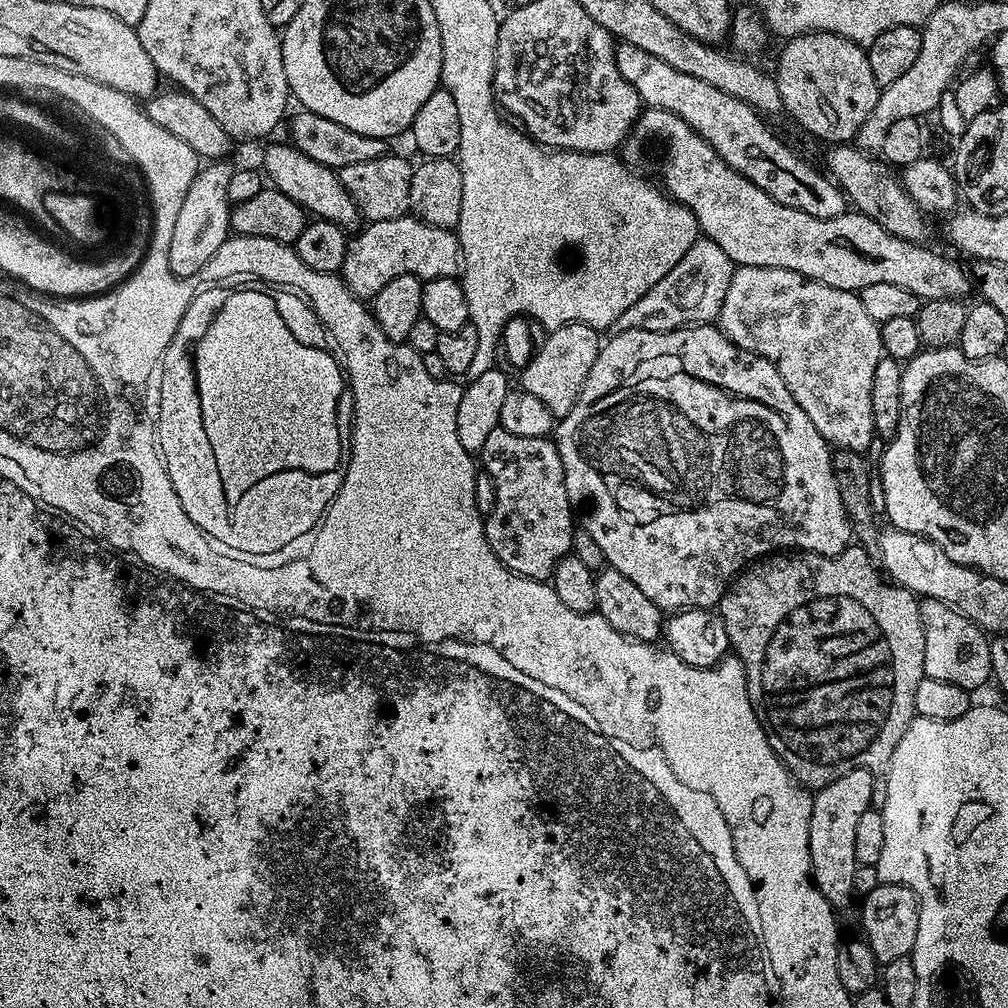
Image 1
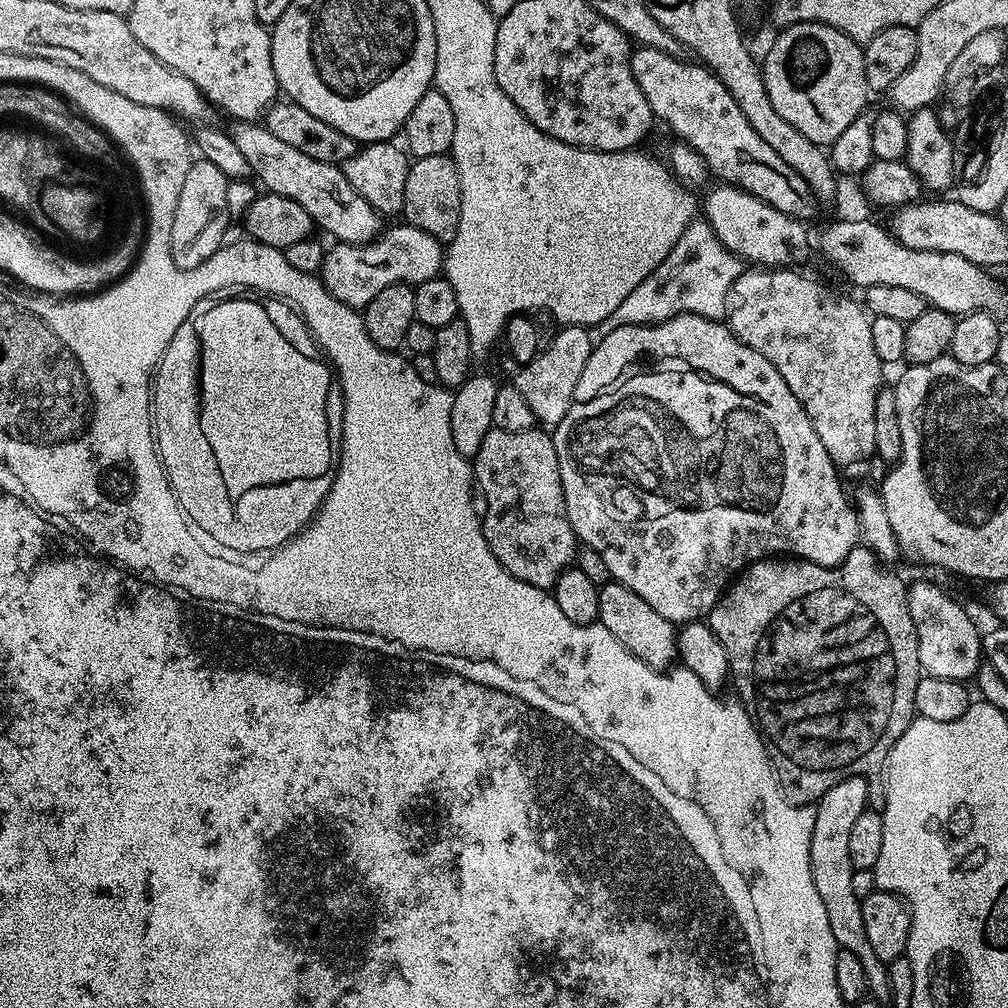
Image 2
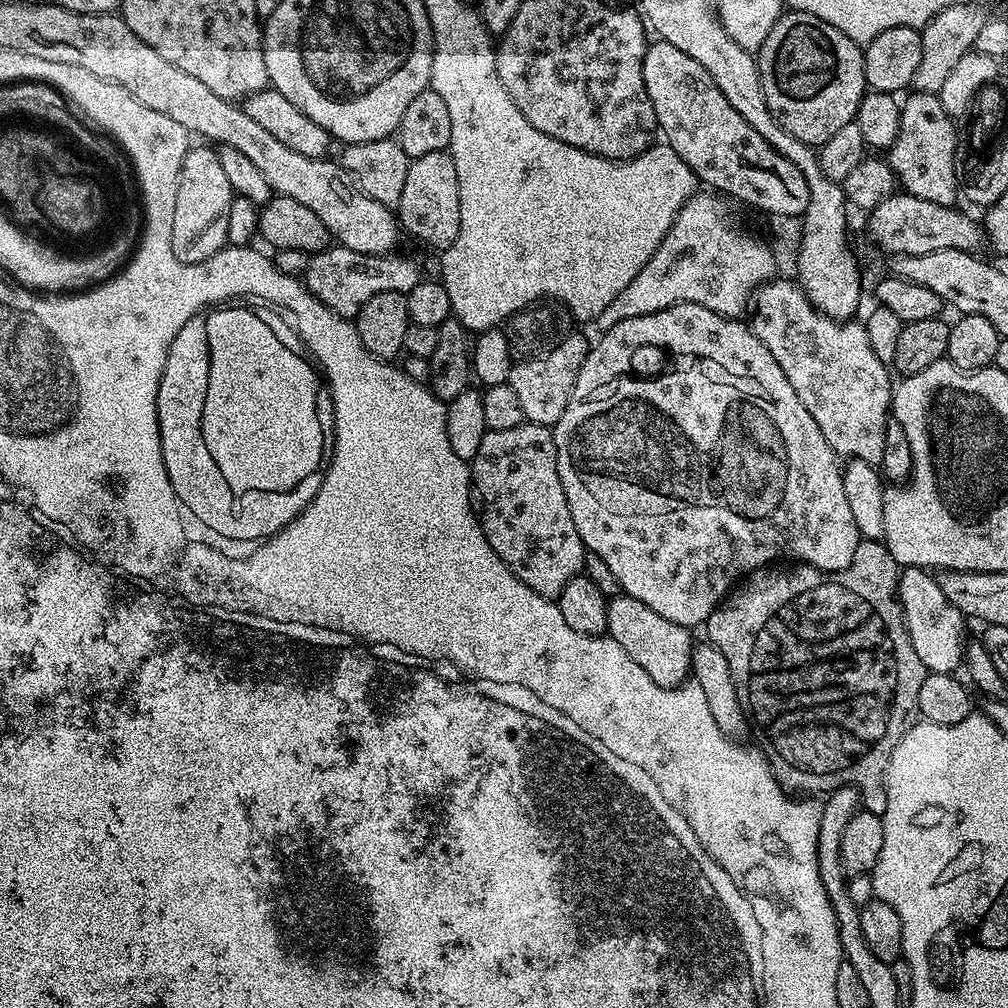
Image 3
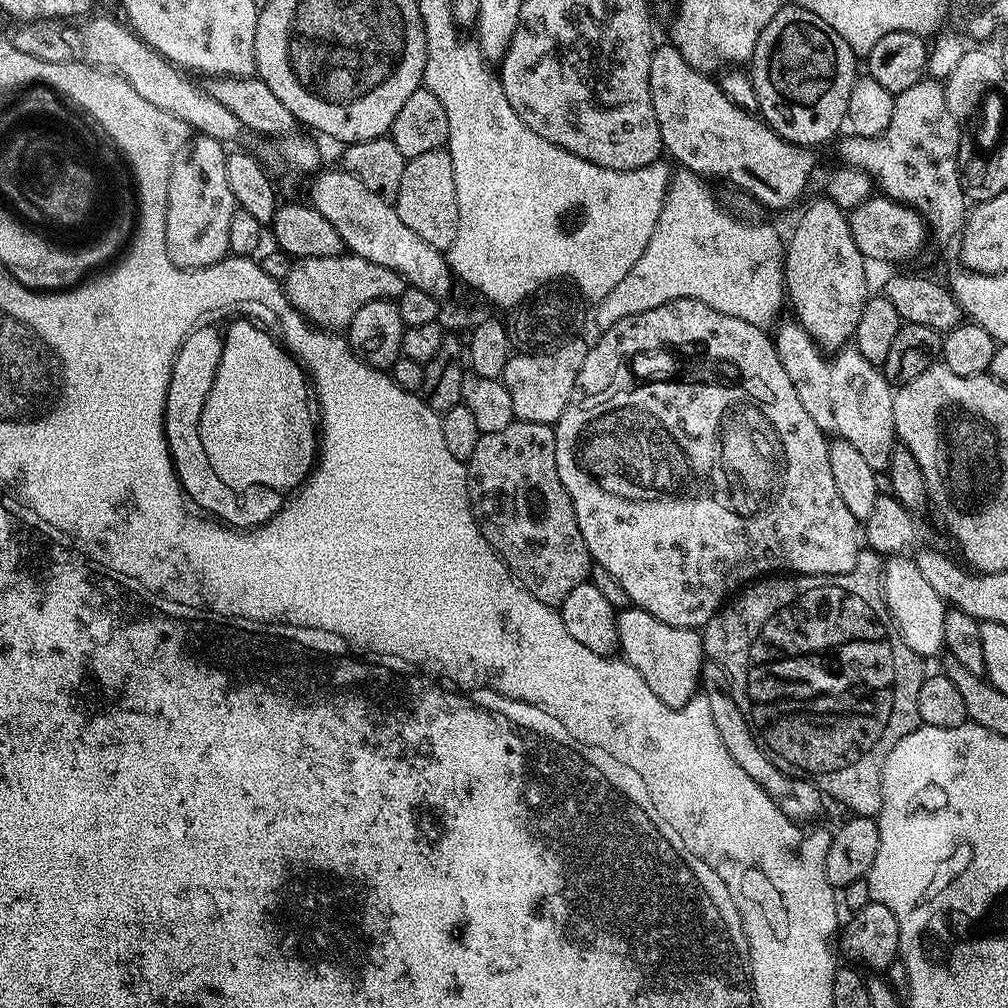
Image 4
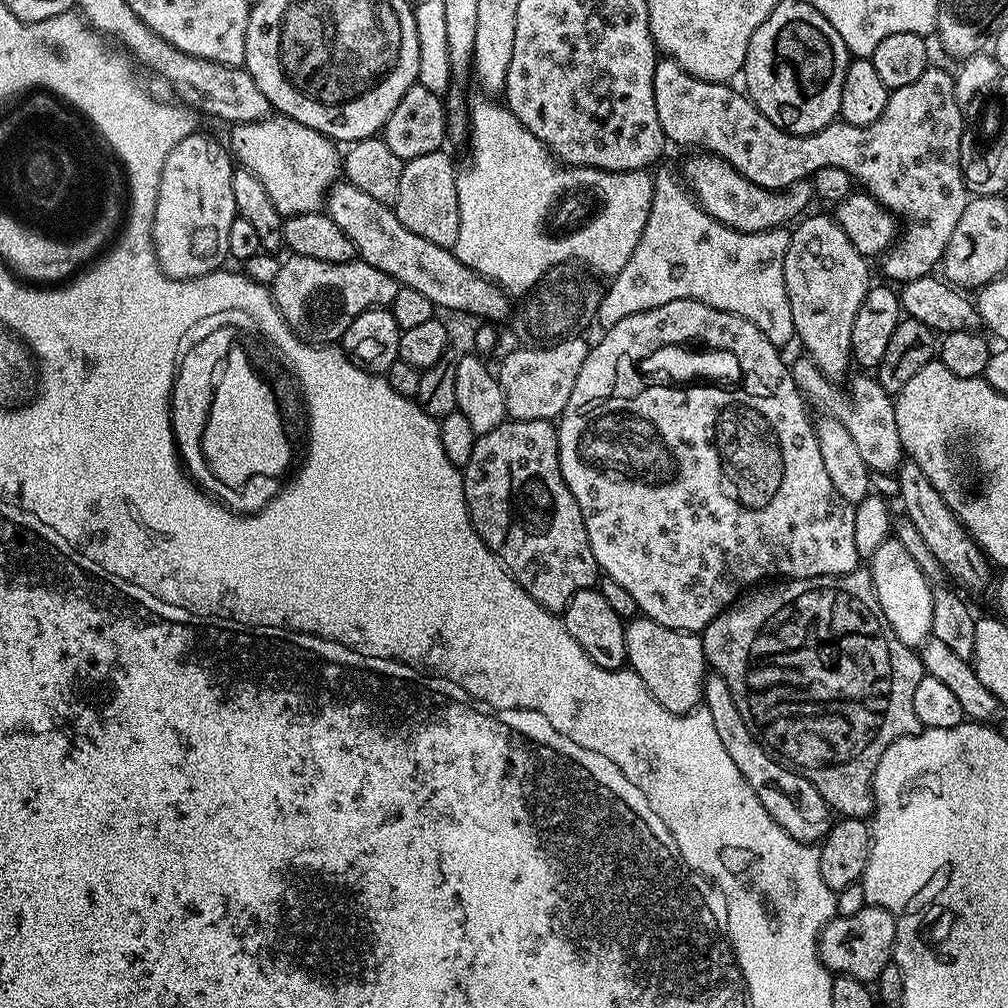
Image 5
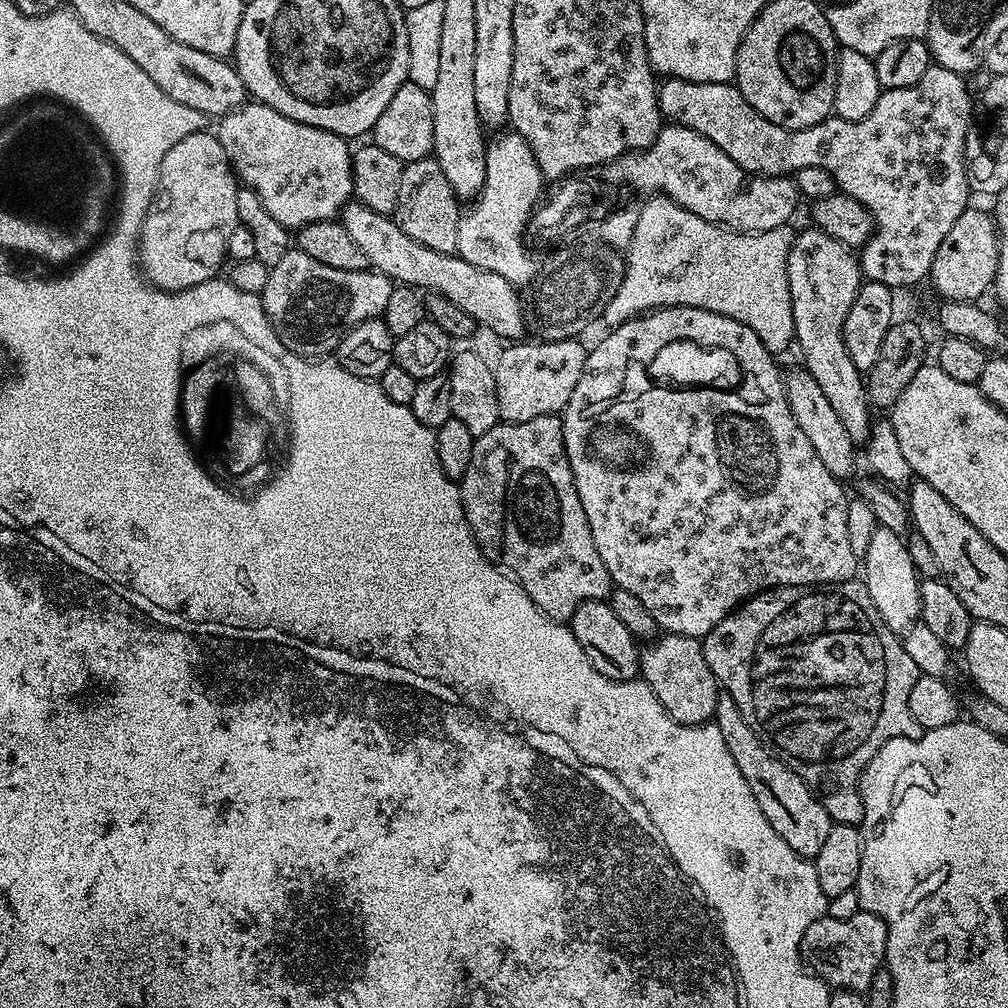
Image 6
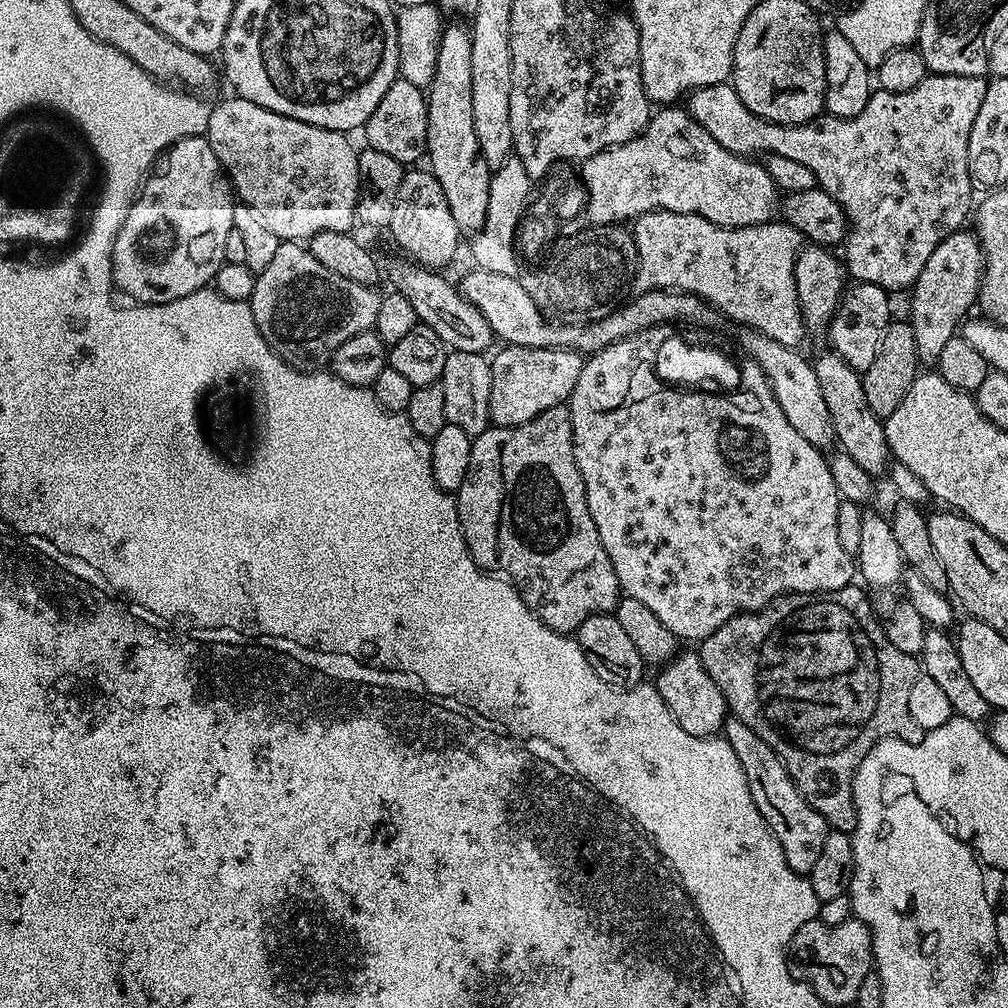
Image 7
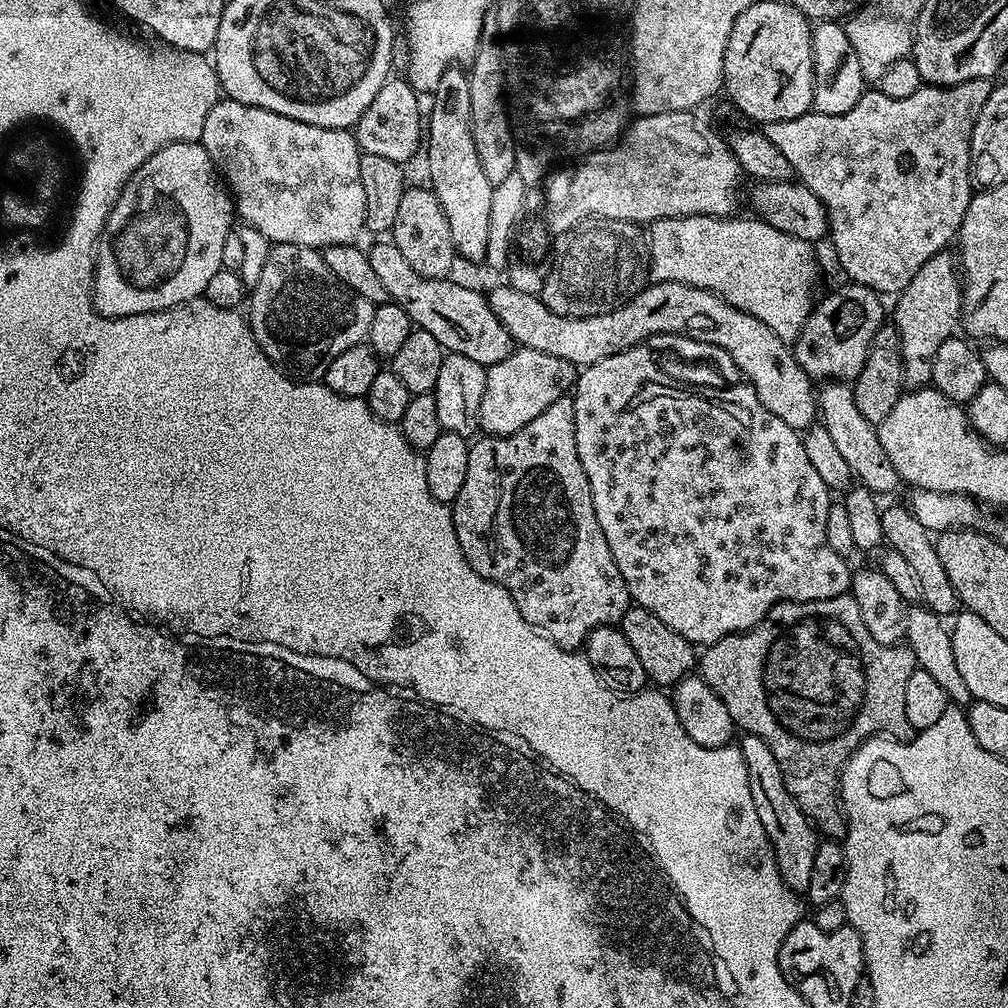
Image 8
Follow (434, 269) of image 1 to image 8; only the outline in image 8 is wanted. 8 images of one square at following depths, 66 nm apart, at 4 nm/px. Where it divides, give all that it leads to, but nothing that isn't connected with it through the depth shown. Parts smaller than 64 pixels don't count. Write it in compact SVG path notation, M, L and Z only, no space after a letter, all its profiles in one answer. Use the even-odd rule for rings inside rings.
M297 244L272 245L262 275L256 284L251 285L250 304L251 300L252 309L246 312L246 316L258 346L271 364L275 364L285 376L301 382L319 381L326 374L330 362L334 362L342 350L350 350L350 346L361 343L367 337L370 322L374 318L373 304L351 292L328 269L323 255L317 249Z

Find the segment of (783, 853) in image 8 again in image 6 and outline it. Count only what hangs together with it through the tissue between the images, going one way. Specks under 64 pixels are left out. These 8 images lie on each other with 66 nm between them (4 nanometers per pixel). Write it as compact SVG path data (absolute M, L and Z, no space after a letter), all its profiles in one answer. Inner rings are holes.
M721 691L716 703L714 722L718 730L722 730L722 739L726 742L726 750L730 750L730 758L738 762L738 770L742 770L742 778L746 778L746 786L758 798L758 806L762 806L762 814L778 830L779 836L794 850L794 854L815 858L818 850L826 843L830 835L833 821L830 814L822 806L822 802L808 789L806 782L780 761L780 757L761 742L758 734L746 726L746 718L742 718L742 710L738 710L738 702L730 698L730 694Z

